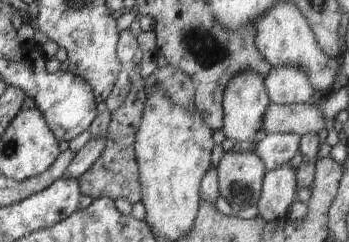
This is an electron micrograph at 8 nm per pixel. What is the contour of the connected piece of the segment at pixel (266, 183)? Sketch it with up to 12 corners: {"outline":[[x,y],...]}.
{"outline":[[290,163],[265,173],[257,203],[267,222],[284,218],[297,199]]}

